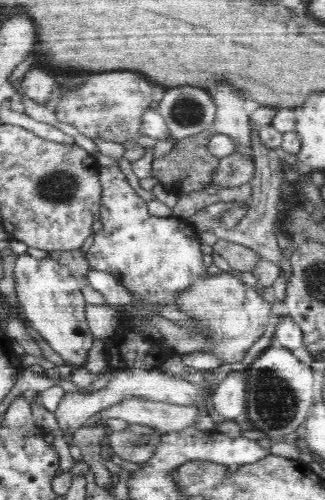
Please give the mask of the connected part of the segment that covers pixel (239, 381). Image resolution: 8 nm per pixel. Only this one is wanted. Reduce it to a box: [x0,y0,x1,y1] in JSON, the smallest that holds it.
[209,371,247,420]

